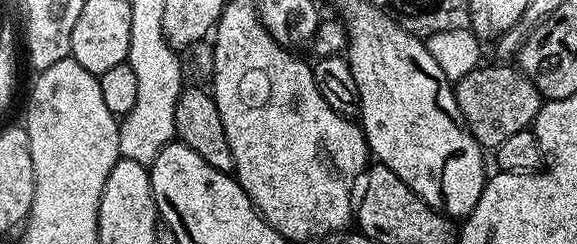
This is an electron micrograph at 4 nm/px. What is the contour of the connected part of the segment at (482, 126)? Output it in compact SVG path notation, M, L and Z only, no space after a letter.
M508 63L481 64L455 82L456 102L474 139L485 150L495 151L510 135L529 128L535 122L542 104L538 87L519 68Z

